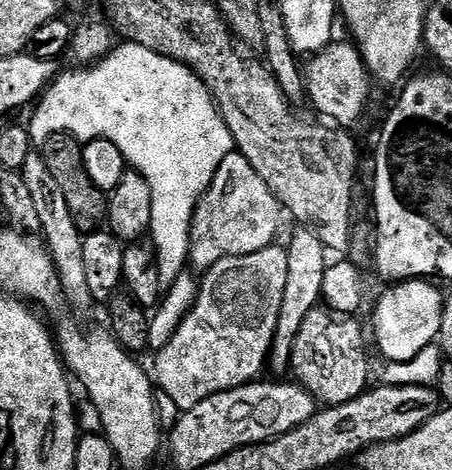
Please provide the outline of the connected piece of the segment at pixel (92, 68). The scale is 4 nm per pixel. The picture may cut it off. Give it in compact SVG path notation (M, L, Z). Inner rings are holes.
M123 41L99 62L74 69L78 70L71 74L59 73L33 107L34 115L28 121L30 137L38 144L53 134L65 133L79 140L112 140L127 163L148 180L148 188L152 188L152 224L148 238L156 252L156 268L160 268L160 288L165 292L187 265L190 229L198 202L212 184L224 156L235 153L232 132L228 132L228 124L224 124L209 88L187 66L135 42Z

